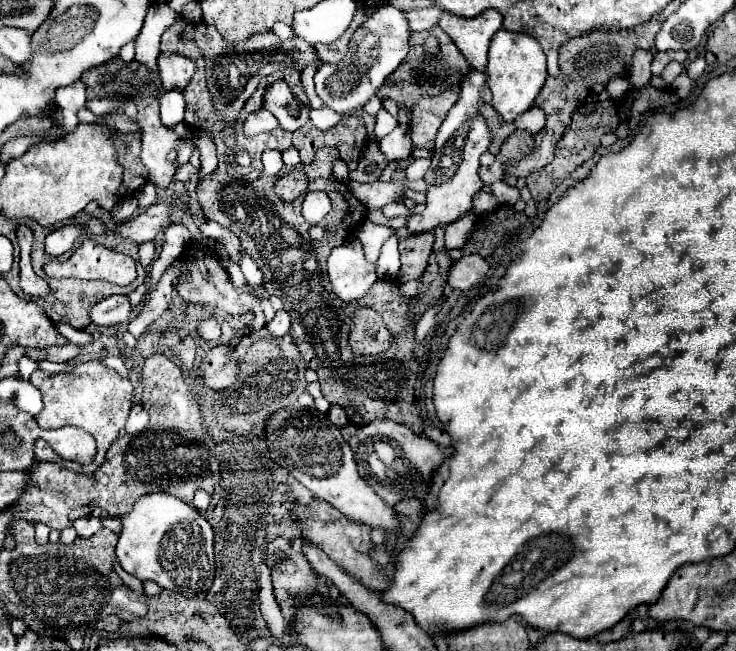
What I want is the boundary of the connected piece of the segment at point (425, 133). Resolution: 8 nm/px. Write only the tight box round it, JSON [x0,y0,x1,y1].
[408,87,460,149]

